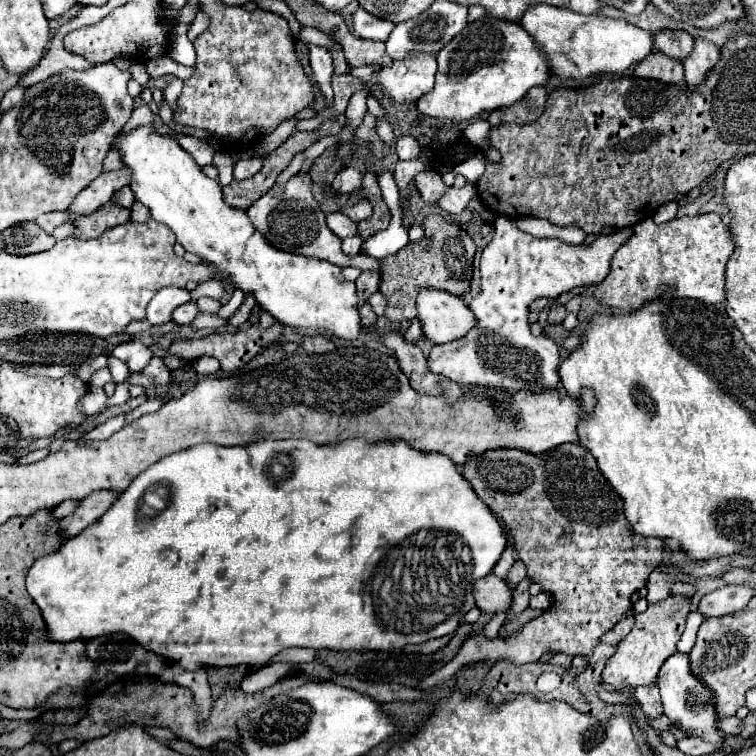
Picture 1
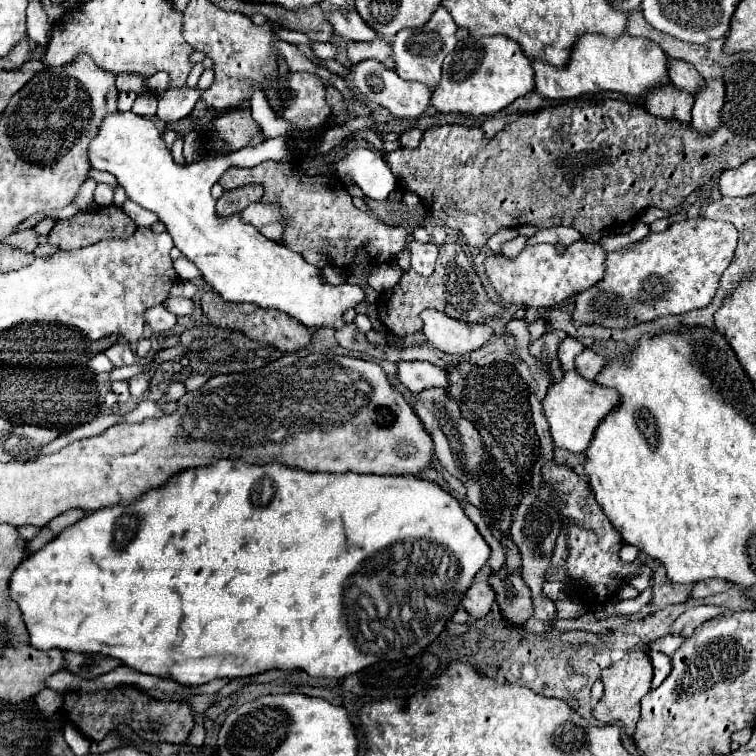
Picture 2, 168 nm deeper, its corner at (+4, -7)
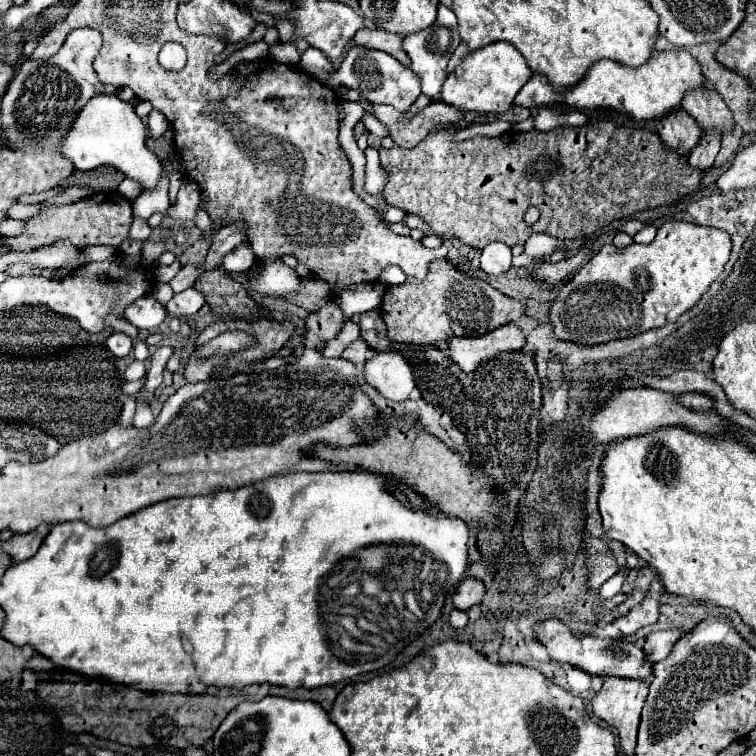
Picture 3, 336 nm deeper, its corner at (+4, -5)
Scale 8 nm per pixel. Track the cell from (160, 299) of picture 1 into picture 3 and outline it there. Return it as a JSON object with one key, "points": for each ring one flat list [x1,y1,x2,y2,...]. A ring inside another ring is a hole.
{"points":[[191,287,181,293,175,293,173,299,165,305,165,309,171,317,185,317,185,315,197,313,203,307,203,303,205,303,203,295]]}

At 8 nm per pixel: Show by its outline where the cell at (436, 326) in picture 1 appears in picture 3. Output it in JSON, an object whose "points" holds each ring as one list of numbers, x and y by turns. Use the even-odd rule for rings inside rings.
{"points":[[513,323,503,325,481,337,455,337,447,339,447,353,465,373,473,371,479,363,495,357,501,351,515,351,525,347,525,335]]}

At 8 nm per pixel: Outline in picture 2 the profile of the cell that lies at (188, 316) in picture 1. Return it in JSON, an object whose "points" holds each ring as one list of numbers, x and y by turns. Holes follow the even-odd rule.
{"points":[[155,305,155,307,147,309,143,313,143,317,145,317,147,325,157,333,159,331,171,331,175,327,175,321,177,321,177,317,173,313,169,313,163,305]]}

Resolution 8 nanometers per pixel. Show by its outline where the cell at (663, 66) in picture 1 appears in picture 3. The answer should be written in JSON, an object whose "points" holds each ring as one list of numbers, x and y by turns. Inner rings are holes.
{"points":[[681,107,679,111,671,115,663,115,663,119,657,119,655,125,663,143,681,155,687,155,697,145,703,131,695,123,695,119,691,119,691,115,687,115,685,109]]}

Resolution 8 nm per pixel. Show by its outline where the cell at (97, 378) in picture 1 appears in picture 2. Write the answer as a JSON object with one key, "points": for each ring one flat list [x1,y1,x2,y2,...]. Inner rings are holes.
{"points":[[117,381,112,382,111,391,117,393,119,403,126,403,131,399,131,395,129,395,129,384,127,381,123,381,123,383,117,383]]}

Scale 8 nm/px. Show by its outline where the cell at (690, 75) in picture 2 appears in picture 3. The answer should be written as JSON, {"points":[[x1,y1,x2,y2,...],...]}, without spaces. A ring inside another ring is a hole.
{"points":[[703,85,703,91,687,91,683,107,687,107,687,113,693,115,703,129,719,129,725,133,733,127,731,111,721,95,709,85]]}

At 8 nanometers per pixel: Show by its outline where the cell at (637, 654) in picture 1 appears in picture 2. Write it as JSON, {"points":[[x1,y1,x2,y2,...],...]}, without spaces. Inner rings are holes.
{"points":[[639,645,631,649,621,661,613,663,601,673,601,681,605,685,603,697,593,709,593,717,601,723,615,723,625,729,629,737,635,733,635,725,639,721,639,711,641,711,641,697,651,691,651,663,647,661,647,645]]}

